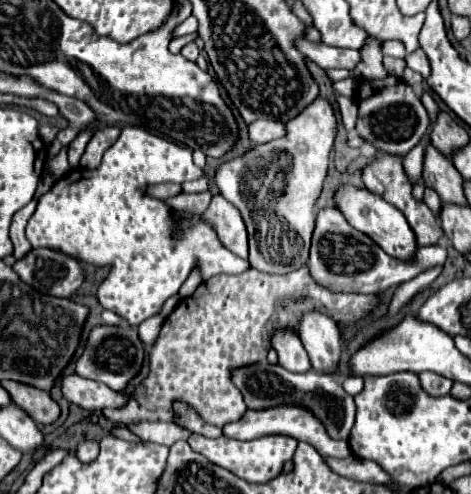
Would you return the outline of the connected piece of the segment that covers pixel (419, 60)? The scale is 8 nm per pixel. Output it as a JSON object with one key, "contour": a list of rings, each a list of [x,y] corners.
{"contour":[[[421,48],[415,50],[413,54],[407,54],[405,62],[407,62],[407,66],[409,66],[411,70],[423,74],[423,78],[427,78],[429,72],[431,72],[431,68],[429,68],[429,60],[427,60],[427,56],[425,56],[425,52],[423,52]]]}

